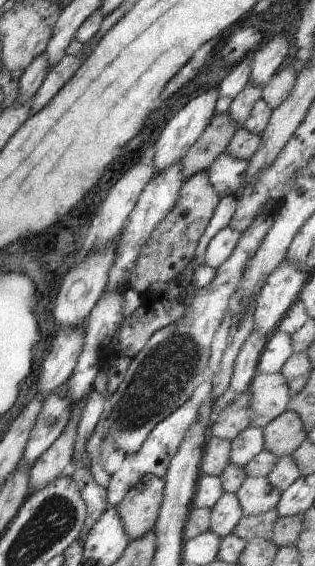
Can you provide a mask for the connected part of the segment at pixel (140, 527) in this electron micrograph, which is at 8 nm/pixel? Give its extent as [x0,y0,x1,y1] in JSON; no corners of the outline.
[115,474,165,544]

